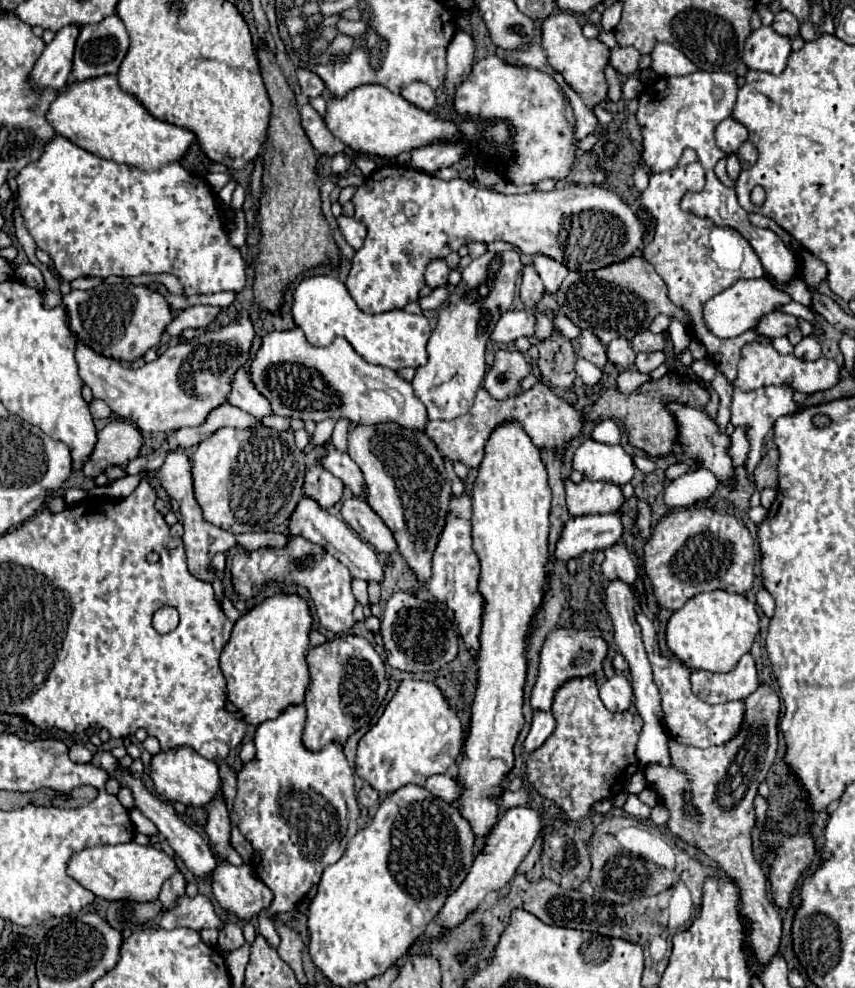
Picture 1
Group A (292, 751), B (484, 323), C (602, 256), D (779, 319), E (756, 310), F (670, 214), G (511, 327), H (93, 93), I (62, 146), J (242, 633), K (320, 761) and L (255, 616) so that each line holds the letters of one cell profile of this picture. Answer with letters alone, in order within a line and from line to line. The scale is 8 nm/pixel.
A K
B
C
D
E
F
G
H
I
J L

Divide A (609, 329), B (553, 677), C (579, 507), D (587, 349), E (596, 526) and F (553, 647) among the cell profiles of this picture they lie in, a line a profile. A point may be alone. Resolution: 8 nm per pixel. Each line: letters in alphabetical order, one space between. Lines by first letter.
A
B F
C
D
E

